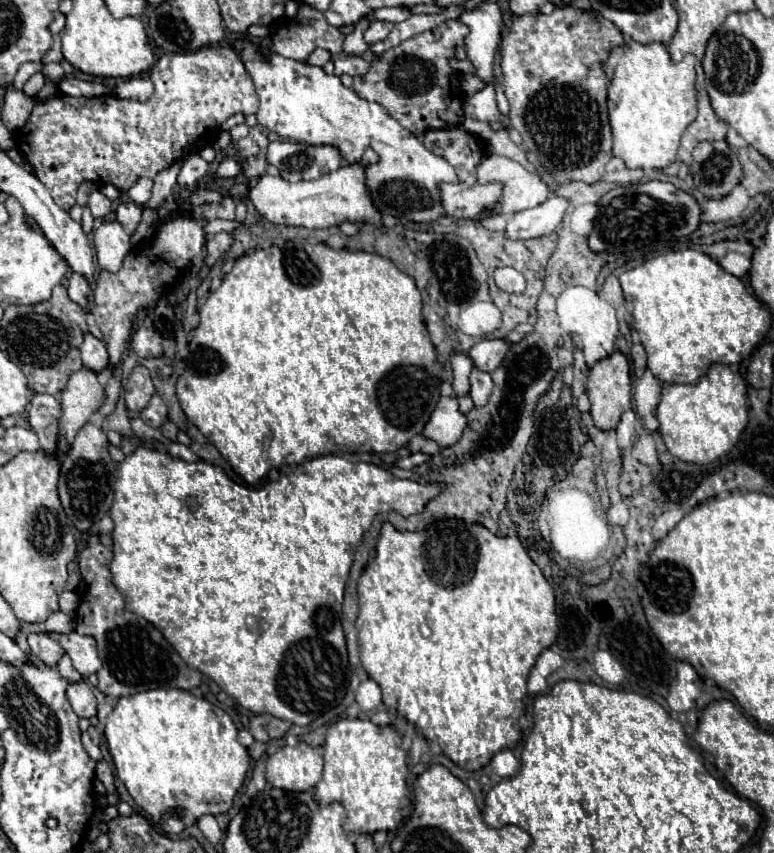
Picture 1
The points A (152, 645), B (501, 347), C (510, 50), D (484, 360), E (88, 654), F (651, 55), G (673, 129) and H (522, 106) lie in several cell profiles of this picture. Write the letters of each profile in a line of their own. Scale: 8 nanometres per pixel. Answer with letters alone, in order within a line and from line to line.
A
B D
C H
E
F G

